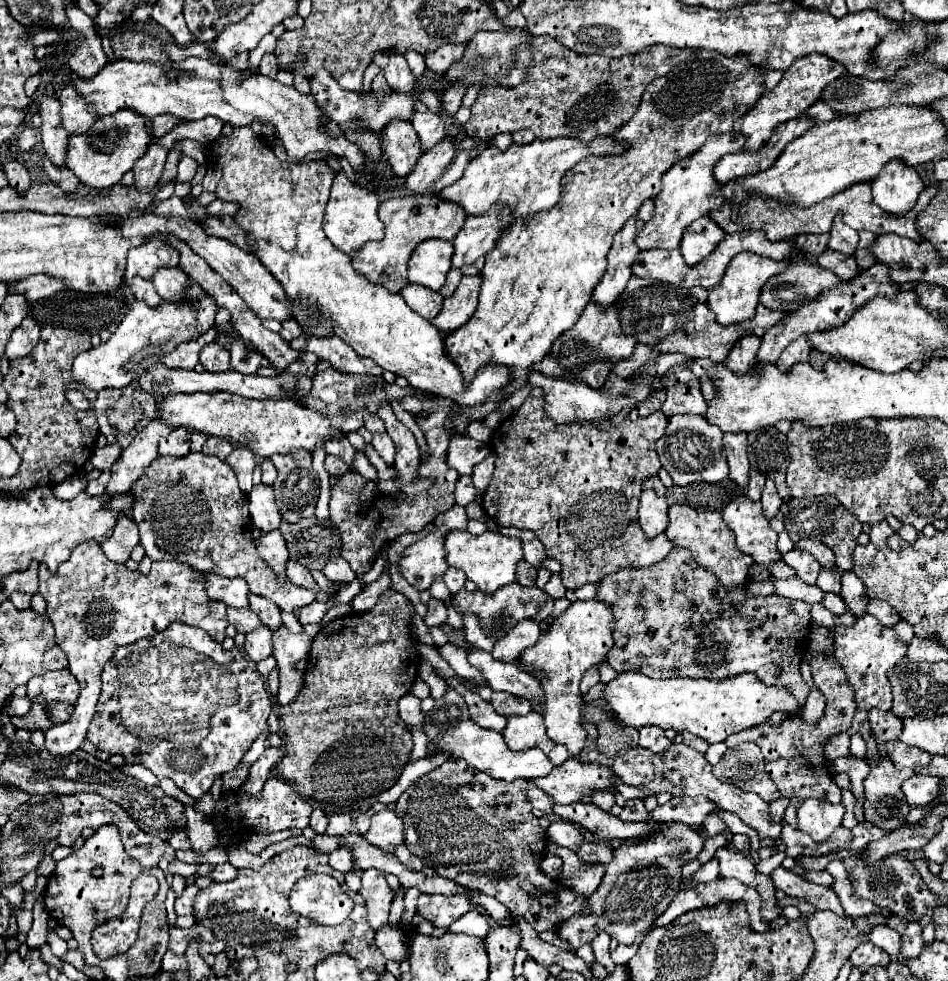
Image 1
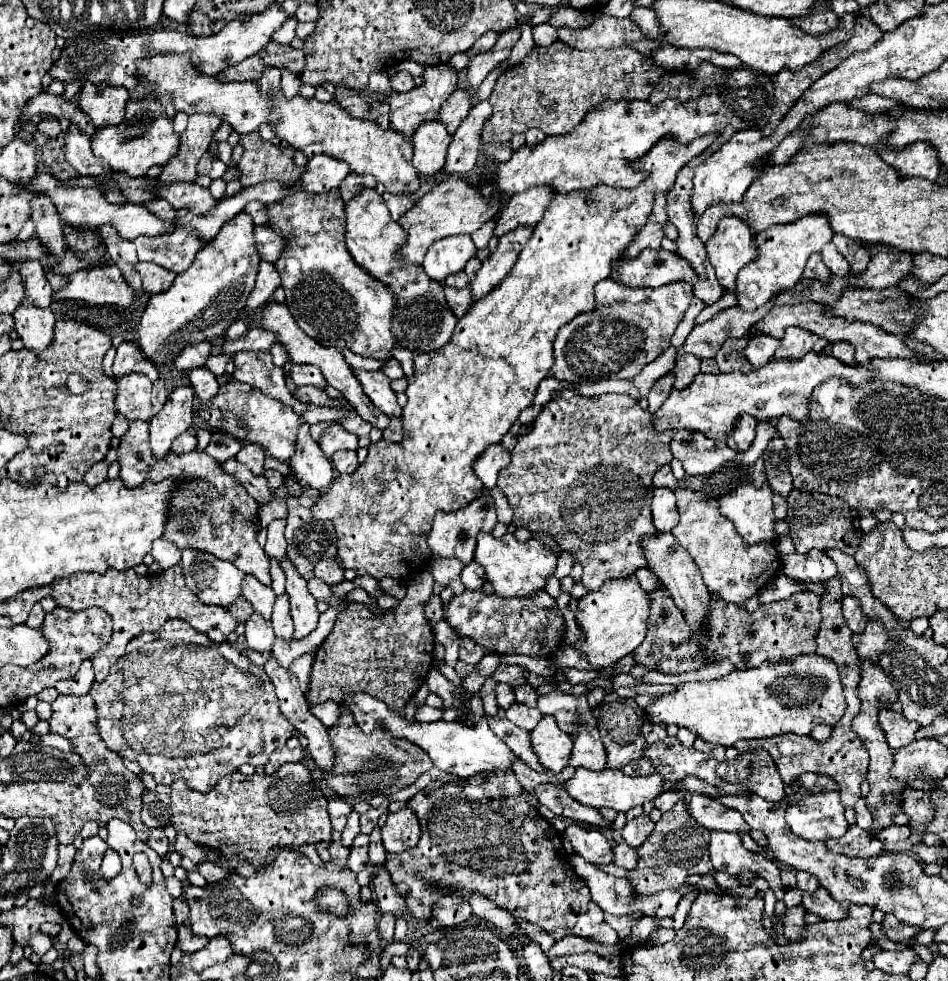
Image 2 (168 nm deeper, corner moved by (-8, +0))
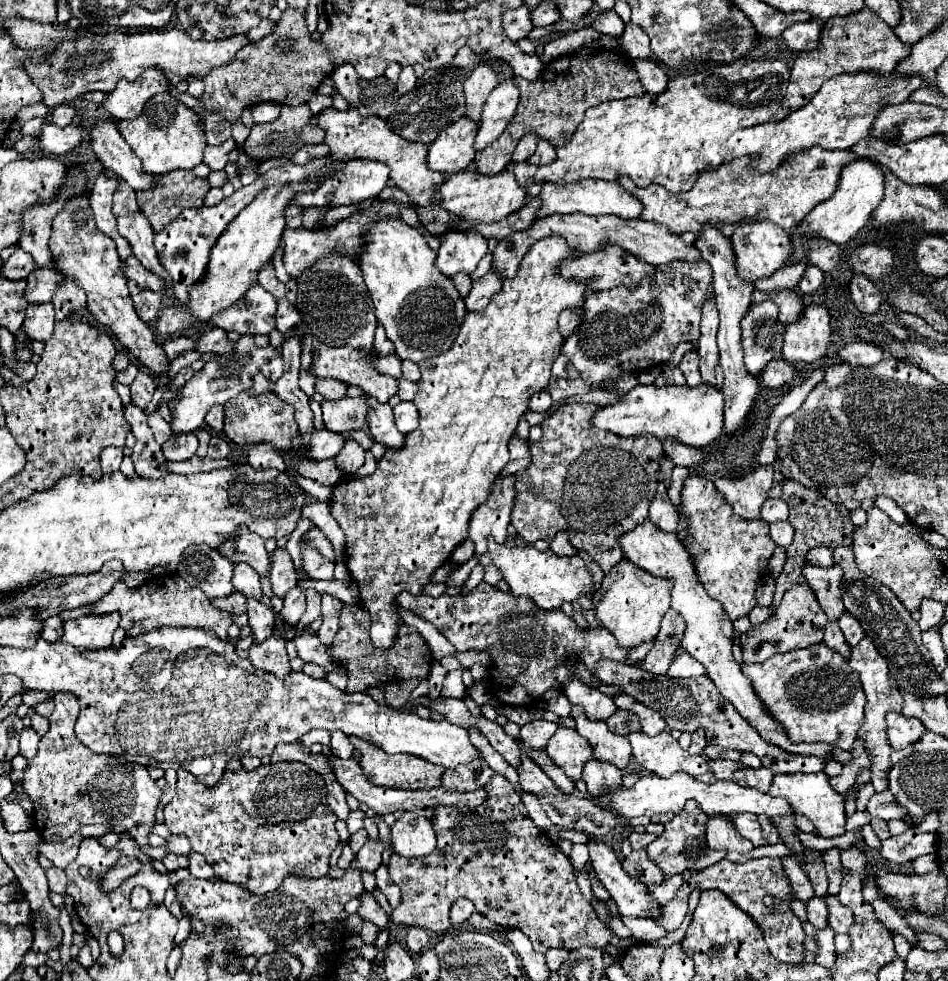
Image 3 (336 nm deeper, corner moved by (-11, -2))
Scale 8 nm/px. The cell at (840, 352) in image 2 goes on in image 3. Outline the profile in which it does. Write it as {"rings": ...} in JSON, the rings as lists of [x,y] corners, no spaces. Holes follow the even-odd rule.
{"rings":[[[847,343],[839,349],[837,353],[841,363],[847,363],[851,367],[859,367],[859,365],[877,365],[883,355],[881,351],[877,351],[877,347],[873,347],[873,343]]]}

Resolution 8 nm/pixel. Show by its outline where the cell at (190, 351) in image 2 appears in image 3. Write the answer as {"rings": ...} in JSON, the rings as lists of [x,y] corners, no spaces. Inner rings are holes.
{"rings":[[[177,337],[177,339],[167,339],[165,341],[165,353],[169,357],[169,361],[177,359],[183,351],[187,349],[197,349],[197,339],[191,339],[191,337]]]}

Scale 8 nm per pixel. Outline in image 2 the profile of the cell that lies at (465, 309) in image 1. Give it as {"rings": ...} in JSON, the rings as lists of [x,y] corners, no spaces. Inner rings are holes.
{"rings":[[[534,227],[514,229],[498,239],[498,249],[492,251],[492,255],[482,263],[480,271],[470,283],[474,301],[486,297],[486,293],[490,293],[510,273],[510,269],[518,259],[518,253],[524,249],[526,241],[532,235],[532,229]]]}

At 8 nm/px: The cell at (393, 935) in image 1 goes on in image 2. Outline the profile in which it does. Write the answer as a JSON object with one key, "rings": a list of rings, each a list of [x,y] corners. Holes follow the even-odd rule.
{"rings":[[[380,915],[380,919],[378,919],[380,939],[384,939],[384,941],[392,941],[394,939],[394,921],[396,921],[394,915]]]}

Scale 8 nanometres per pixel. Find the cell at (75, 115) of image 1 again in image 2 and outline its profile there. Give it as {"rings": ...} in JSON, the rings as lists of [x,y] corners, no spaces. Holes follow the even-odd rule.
{"rings":[[[84,83],[82,91],[78,93],[80,109],[92,119],[96,127],[122,123],[126,103],[128,103],[128,89],[114,87],[108,83],[100,85]]]}

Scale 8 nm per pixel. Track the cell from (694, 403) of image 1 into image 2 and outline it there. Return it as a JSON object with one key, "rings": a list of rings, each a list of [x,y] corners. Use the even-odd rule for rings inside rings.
{"rings":[[[694,355],[682,357],[682,361],[676,361],[674,373],[676,373],[674,387],[676,389],[686,389],[694,381],[694,377],[700,373],[700,359],[694,357]]]}

